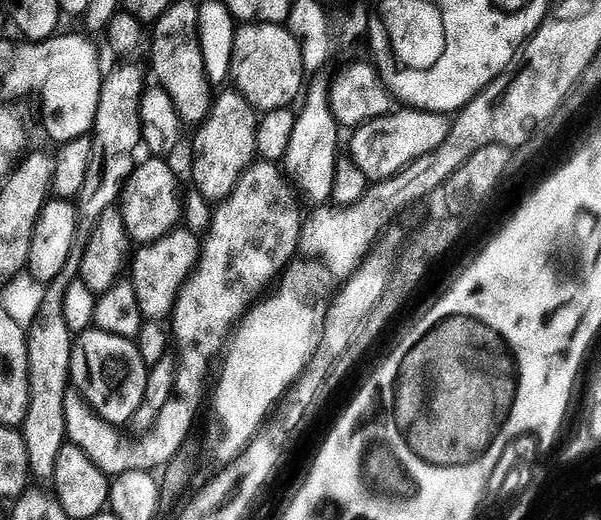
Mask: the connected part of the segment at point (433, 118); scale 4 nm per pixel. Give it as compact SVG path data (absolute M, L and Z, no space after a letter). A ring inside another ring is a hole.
M393 110L389 116L371 120L351 133L349 142L350 159L362 170L369 182L384 181L396 176L416 159L430 154L446 140L450 120L438 112L419 110ZM404 111L404 112L400 112Z

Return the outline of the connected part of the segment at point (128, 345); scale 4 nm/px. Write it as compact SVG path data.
M93 326L79 333L72 341L71 387L76 388L82 398L86 398L88 405L102 419L117 426L124 426L127 420L135 421L139 417L146 398L149 367L135 339L110 334Z

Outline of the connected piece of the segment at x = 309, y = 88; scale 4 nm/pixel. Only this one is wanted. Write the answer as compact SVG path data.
M329 62L311 73L306 84L304 104L297 115L294 134L291 135L290 146L282 164L286 176L293 187L303 196L321 206L331 201L334 178L336 177L336 163L340 159L338 140L341 131L337 120L329 106L329 94L332 80L338 68L335 63Z

